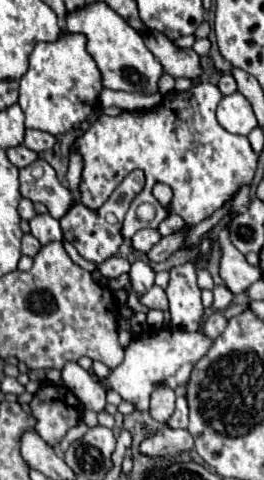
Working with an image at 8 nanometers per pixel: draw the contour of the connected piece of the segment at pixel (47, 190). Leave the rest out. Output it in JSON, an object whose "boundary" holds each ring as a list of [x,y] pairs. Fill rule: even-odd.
{"boundary":[[[35,160],[19,172],[21,196],[31,202],[43,202],[55,220],[61,220],[75,204],[73,194],[59,182],[55,170],[45,160]],[[33,168],[43,168],[41,176],[33,176]]]}

